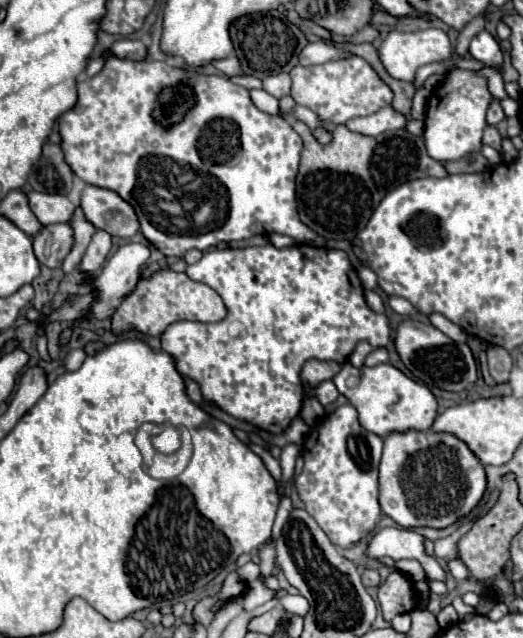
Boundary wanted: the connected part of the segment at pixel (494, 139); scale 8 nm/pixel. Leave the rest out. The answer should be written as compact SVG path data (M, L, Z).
M486 126L482 142L484 142L484 144L488 144L488 146L492 146L492 148L496 148L496 150L500 150L500 142L502 142L502 136L500 136L498 128L496 128L496 126Z

